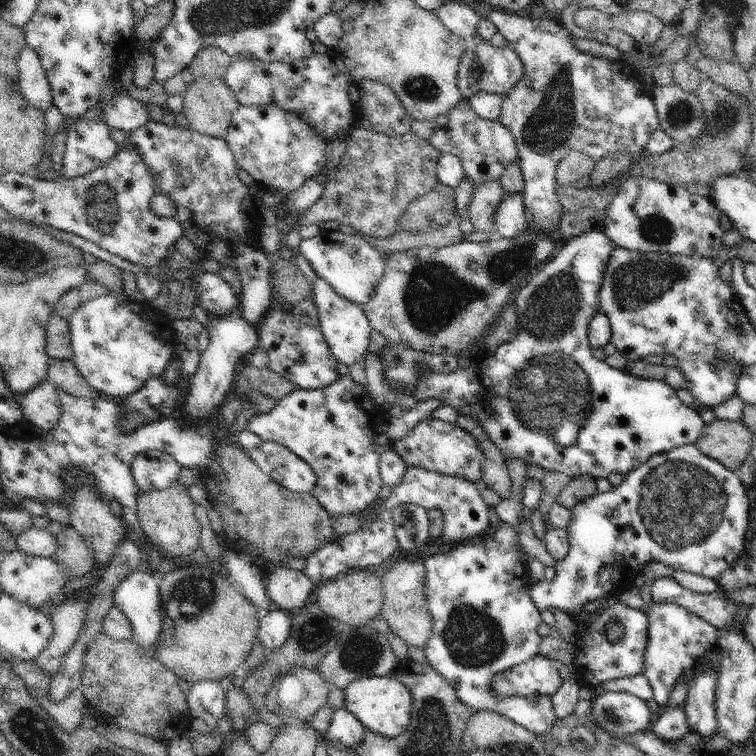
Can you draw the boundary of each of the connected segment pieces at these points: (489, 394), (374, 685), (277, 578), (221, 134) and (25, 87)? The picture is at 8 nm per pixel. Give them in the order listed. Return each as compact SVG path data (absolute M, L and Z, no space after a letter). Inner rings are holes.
M602 228L592 229L592 230L584 230L584 234L580 234L580 236L576 236L574 238L571 238L568 241L563 241L562 244L557 248L557 250L552 254L546 262L540 266L540 270L537 272L537 274L533 275L531 280L518 292L518 296L516 296L516 300L513 300L512 302L515 303L517 306L517 320L518 320L518 336L514 338L514 340L511 340L510 342L506 342L506 344L502 344L494 354L481 354L481 356L475 357L473 359L472 364L468 366L468 368L456 368L454 372L449 372L444 374L443 372L430 372L430 370L424 370L426 374L422 374L420 376L420 380L418 380L418 384L416 385L416 388L412 390L411 395L416 398L418 402L425 402L426 400L440 400L440 402L444 402L444 404L452 406L452 408L456 408L458 410L459 414L464 414L464 416L474 416L474 418L478 418L478 422L482 424L482 428L486 430L486 434L490 436L490 440L500 448L500 452L502 452L503 456L505 458L522 458L522 460L525 460L526 465L530 464L536 464L536 466L540 466L540 468L544 468L546 472L552 471L558 471L566 473L568 476L571 476L574 478L575 476L580 475L590 475L592 478L608 478L610 474L625 474L627 475L629 472L632 472L635 468L640 468L642 464L646 464L647 460L650 460L652 456L658 456L658 454L667 453L670 452L670 450L674 450L674 448L683 447L686 445L694 445L695 442L700 438L700 434L702 434L702 429L704 428L705 423L702 421L702 418L700 417L700 409L697 407L688 407L678 399L678 395L676 394L677 390L674 390L674 388L670 388L668 384L665 382L660 382L660 380L652 380L652 379L646 379L646 378L640 378L638 376L634 376L633 374L628 374L628 372L624 372L622 369L616 369L612 366L609 366L605 361L600 361L596 359L592 354L592 347L590 346L589 340L588 340L588 324L590 324L590 321L596 316L596 312L598 312L599 308L599 296L598 293L600 292L600 287L602 286L603 280L604 280L604 272L606 272L606 267L608 266L608 260L610 260L610 256L612 256L612 252L614 252L614 249L616 248L614 242L610 240L608 236L606 236L606 232Z
M366 677L355 680L346 688L344 708L368 730L386 738L398 738L410 726L413 698L406 685L394 677Z
M280 567L265 576L266 592L273 606L294 612L313 600L316 585L303 571Z
M204 75L195 79L187 87L183 97L182 121L194 130L214 138L225 138L234 112L241 107L234 92L228 88L224 79L212 75Z
M30 45L24 46L18 60L18 82L13 84L16 91L28 100L30 106L46 112L53 104L50 82L42 66L40 56Z

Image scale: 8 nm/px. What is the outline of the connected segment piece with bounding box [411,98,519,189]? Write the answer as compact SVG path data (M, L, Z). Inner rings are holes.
M463 98L450 112L432 120L413 121L411 131L418 138L430 142L442 155L450 153L457 156L463 164L465 176L468 176L475 189L482 183L499 180L510 164L519 161L512 133L499 121L478 116L470 106L469 99Z

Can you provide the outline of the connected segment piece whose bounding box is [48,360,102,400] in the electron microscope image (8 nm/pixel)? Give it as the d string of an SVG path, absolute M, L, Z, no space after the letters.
M53 360L50 361L48 369L48 379L53 382L57 390L64 390L68 394L78 398L89 398L94 400L102 396L92 388L73 360Z

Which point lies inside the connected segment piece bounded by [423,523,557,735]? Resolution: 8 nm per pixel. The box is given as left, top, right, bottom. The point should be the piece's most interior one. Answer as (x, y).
(484, 622)

